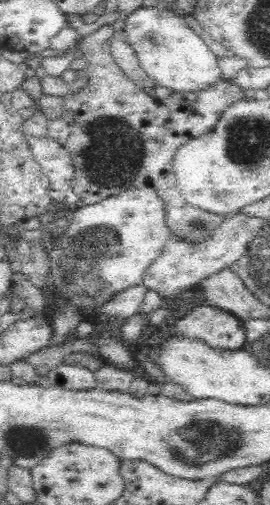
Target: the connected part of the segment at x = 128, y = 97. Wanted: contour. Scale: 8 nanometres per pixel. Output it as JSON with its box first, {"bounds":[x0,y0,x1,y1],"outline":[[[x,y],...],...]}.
{"bounds":[63,24,244,205],"outline":[[[104,24],[98,30],[83,37],[80,54],[88,60],[87,67],[82,71],[88,81],[76,93],[65,96],[63,118],[70,127],[70,134],[65,148],[71,154],[75,166],[73,190],[79,195],[79,205],[96,204],[105,198],[120,194],[130,189],[172,188],[174,182],[173,160],[176,151],[192,140],[196,140],[209,133],[222,118],[227,108],[234,106],[244,99],[244,89],[238,85],[222,81],[211,89],[197,92],[172,93],[163,100],[157,100],[144,93],[143,88],[126,76],[126,73],[116,64],[110,53],[111,38],[114,28],[111,24]]]}

